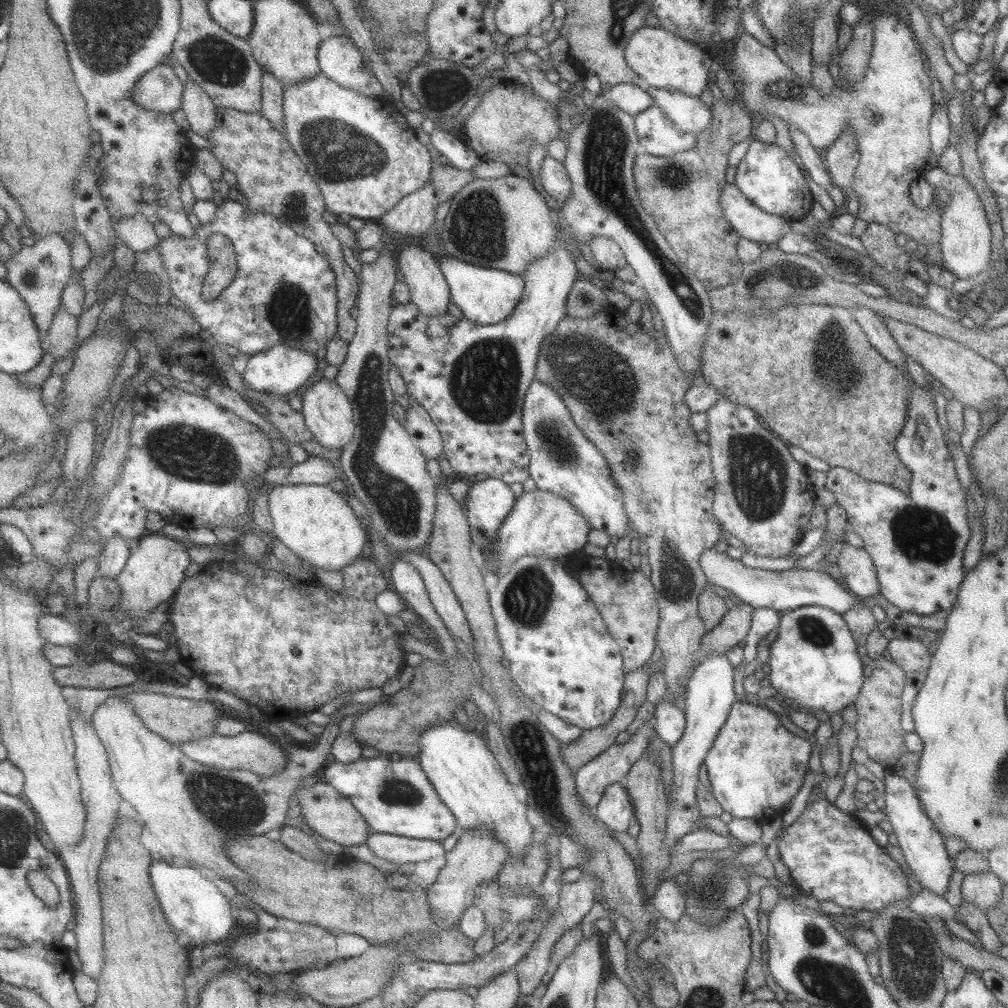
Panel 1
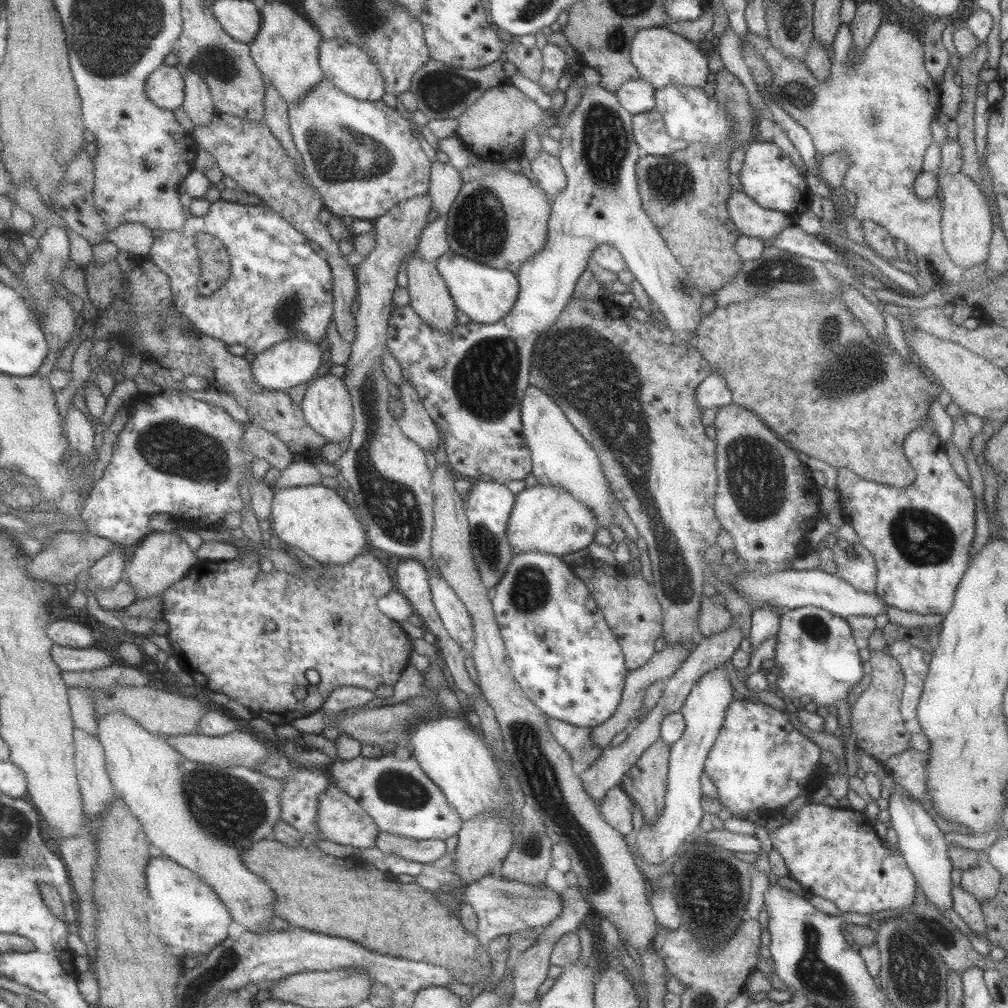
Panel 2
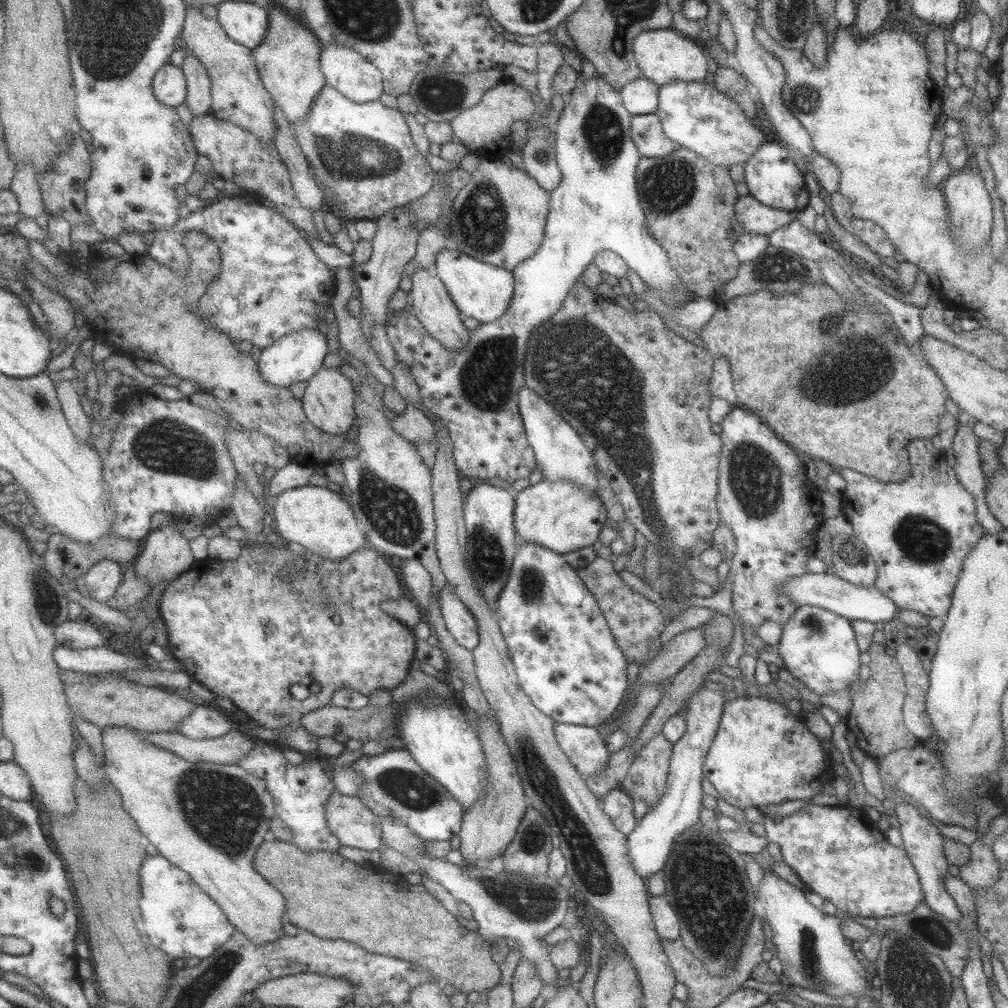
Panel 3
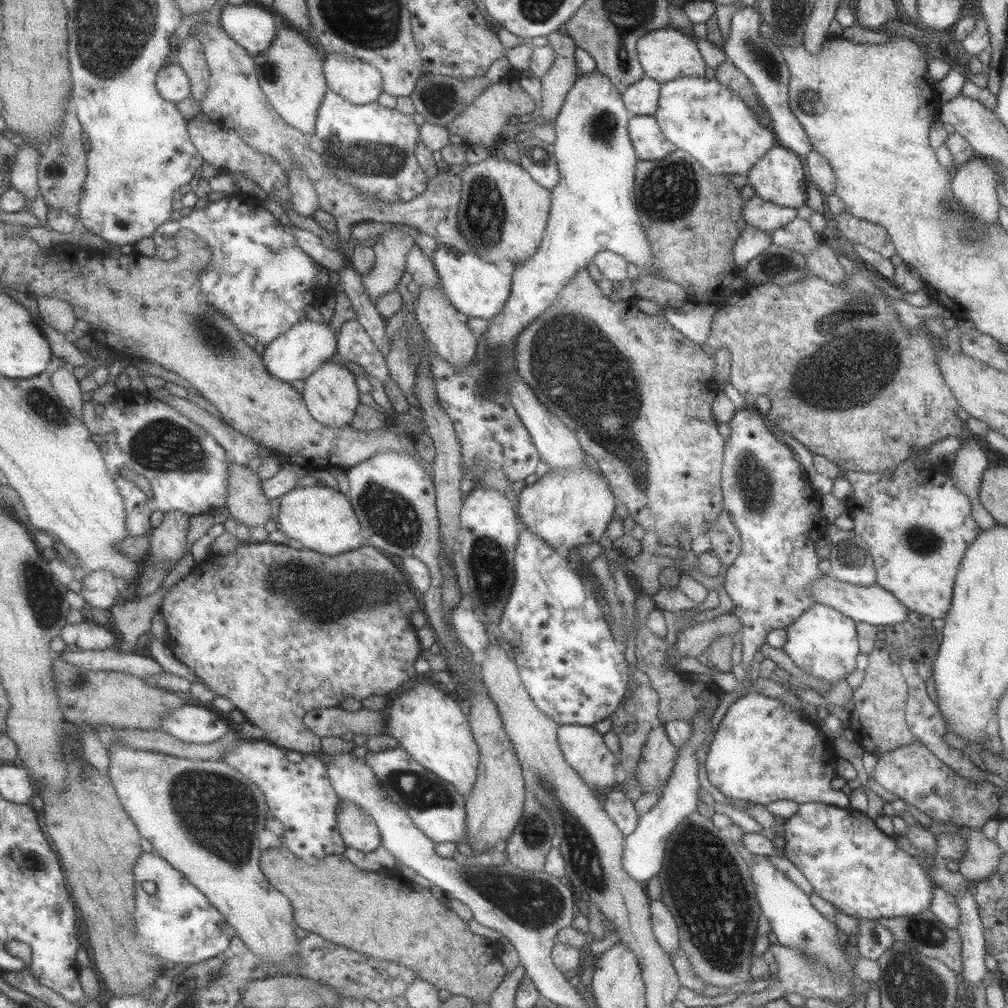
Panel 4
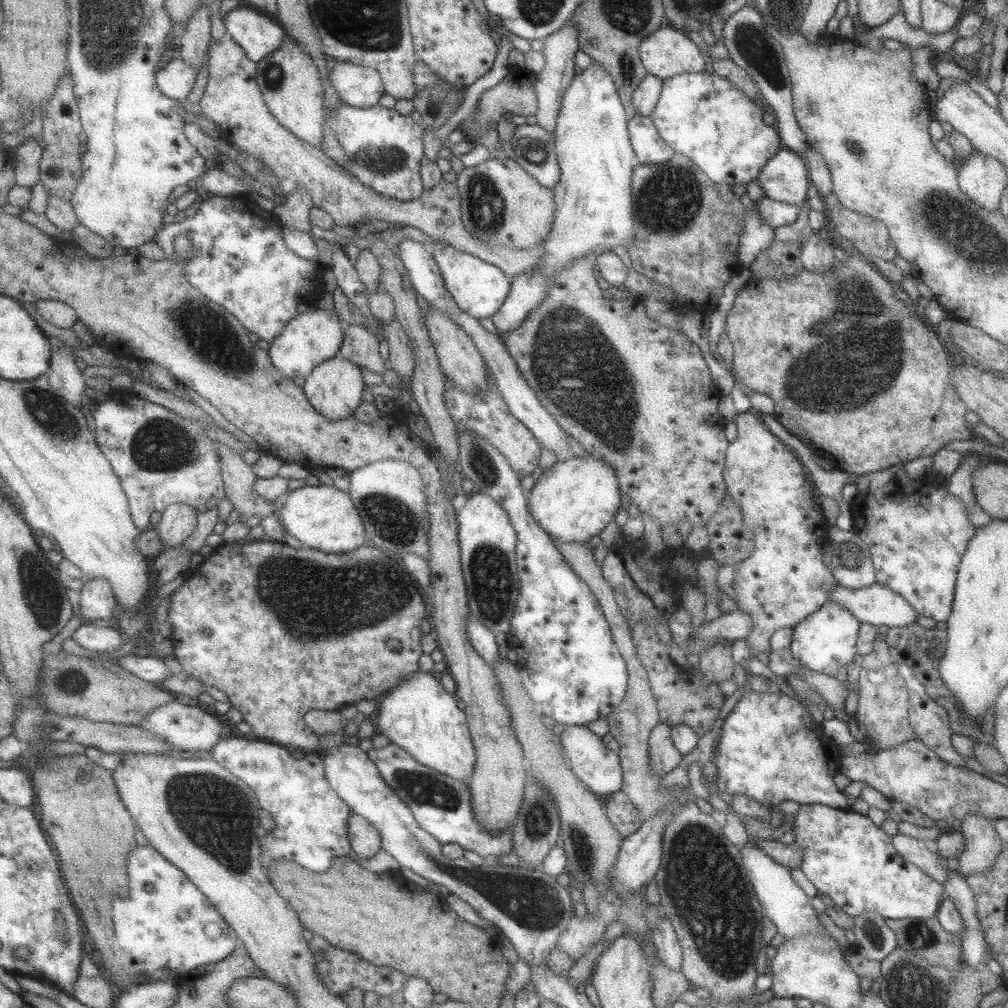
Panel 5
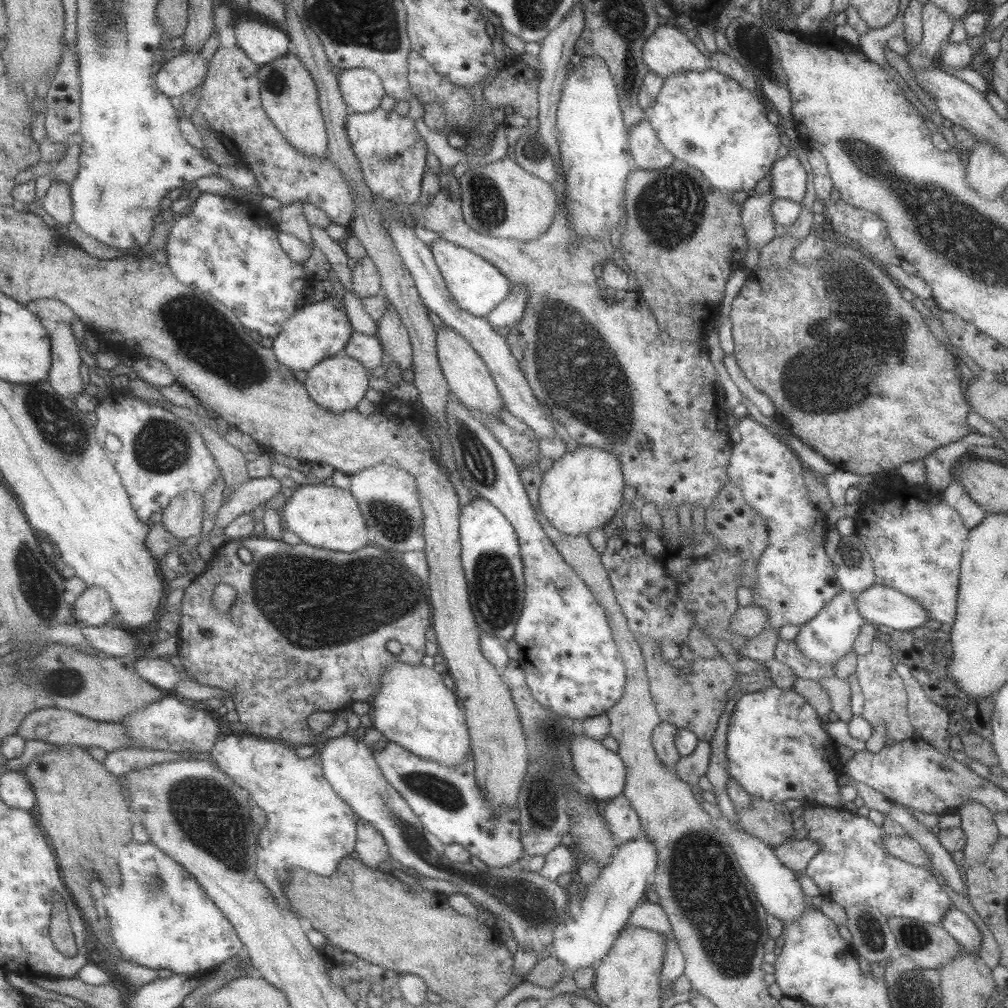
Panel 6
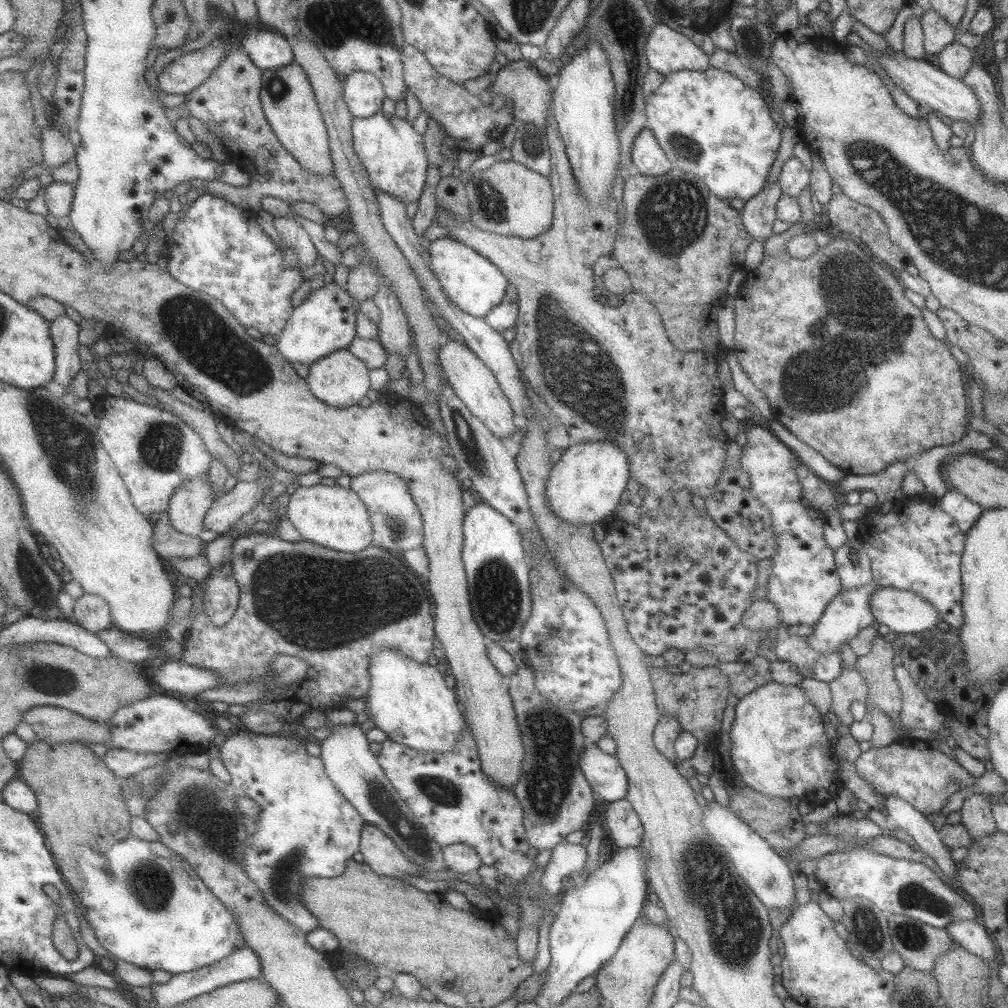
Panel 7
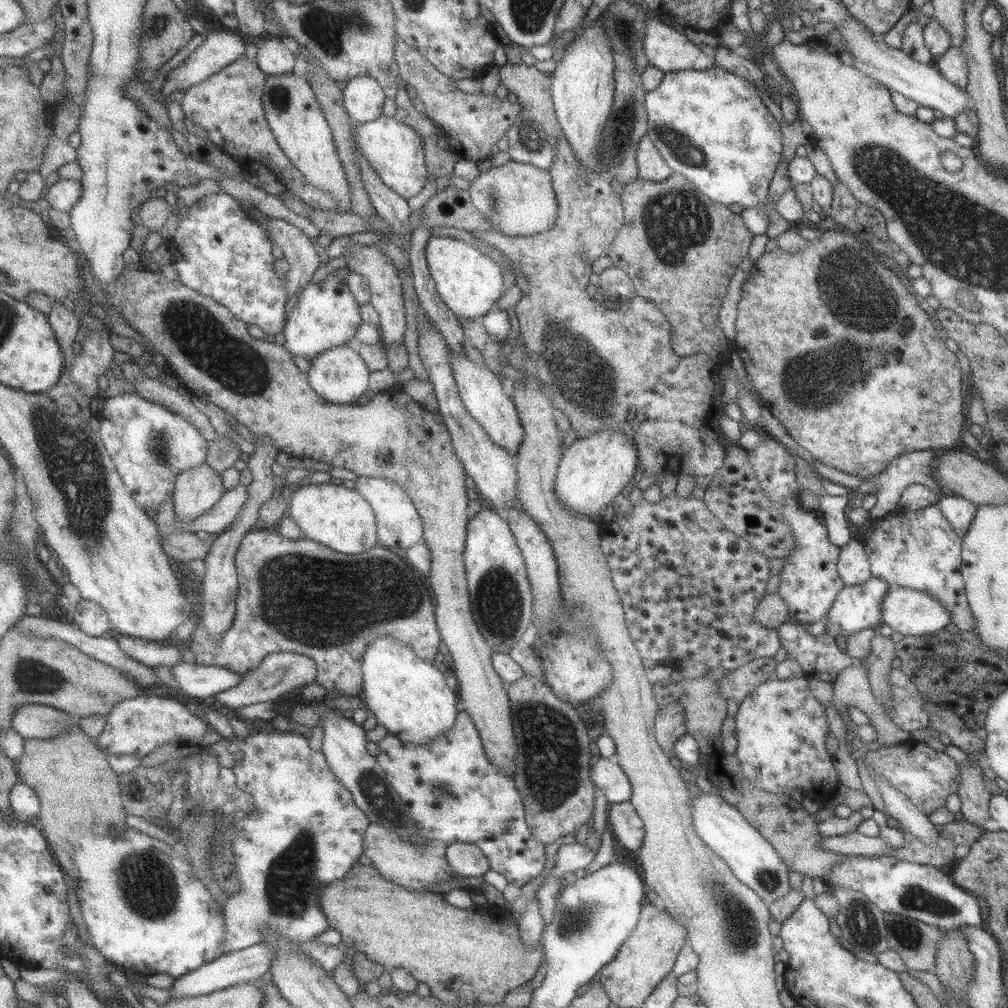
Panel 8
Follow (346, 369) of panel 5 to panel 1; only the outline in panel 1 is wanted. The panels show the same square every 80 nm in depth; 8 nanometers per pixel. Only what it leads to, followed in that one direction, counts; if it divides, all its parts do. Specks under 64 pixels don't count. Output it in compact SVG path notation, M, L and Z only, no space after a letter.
M323 378L303 390L304 392L300 396L302 404L300 413L312 439L323 448L329 448L329 450L342 449L352 439L355 426L351 404L349 404L345 393L337 386L334 379Z

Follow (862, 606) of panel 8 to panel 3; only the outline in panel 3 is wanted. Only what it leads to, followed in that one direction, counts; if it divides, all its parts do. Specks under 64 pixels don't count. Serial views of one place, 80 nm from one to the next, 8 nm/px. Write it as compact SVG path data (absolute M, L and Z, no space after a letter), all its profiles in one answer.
M802 605L782 624L776 650L785 669L815 694L831 694L858 680L860 650L849 621L823 608Z

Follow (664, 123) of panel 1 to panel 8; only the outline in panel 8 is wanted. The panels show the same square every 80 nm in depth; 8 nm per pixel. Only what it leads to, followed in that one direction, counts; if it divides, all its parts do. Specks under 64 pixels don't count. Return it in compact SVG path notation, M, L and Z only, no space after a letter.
M646 134L637 143L635 162L638 168L638 177L649 180L649 182L667 180L672 174L672 170L659 154L658 148L655 148Z

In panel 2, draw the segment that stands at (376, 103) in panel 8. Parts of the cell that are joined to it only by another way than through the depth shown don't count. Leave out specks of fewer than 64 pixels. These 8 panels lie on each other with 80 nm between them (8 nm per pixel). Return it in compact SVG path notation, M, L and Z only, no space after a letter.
M341 39L322 40L318 46L318 52L318 66L323 72L324 79L329 80L340 92L357 100L369 100L369 102L379 100L383 96L383 78L358 45L349 44Z

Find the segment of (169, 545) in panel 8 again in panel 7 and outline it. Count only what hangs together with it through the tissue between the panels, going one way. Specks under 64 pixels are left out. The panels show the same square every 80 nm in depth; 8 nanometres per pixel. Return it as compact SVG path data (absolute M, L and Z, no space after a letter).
M161 512L159 519L153 523L151 547L162 560L171 557L191 558L202 555L200 538L175 531L175 528L169 523L166 512Z

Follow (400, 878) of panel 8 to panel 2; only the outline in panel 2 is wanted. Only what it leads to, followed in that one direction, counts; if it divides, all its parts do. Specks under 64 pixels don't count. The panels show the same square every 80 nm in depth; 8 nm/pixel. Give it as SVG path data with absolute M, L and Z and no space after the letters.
M336 785L328 786L319 792L317 797L317 814L315 814L315 828L322 834L322 838L343 844L343 846L353 846L362 849L371 847L375 840L375 835L379 832L371 817L361 809L357 800L353 800L345 794L344 790Z

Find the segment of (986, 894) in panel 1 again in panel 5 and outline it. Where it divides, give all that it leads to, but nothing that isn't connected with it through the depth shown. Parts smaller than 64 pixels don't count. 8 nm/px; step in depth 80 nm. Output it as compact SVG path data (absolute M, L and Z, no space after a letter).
M968 814L961 820L960 831L964 838L963 852L957 857L958 869L961 875L975 874L985 872L995 862L996 856L1004 847L1004 842L999 838L994 826L993 820L981 816L980 814Z

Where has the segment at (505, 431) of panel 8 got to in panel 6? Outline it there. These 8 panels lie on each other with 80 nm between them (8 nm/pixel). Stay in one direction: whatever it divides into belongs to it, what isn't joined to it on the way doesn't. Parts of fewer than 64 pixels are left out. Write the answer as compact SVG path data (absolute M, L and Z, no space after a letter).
M446 325L445 328L435 327L434 341L436 342L438 363L447 381L451 396L455 396L461 404L467 405L467 408L477 409L480 413L490 417L498 417L496 414L501 407L504 407L503 401L488 368L471 348L469 342Z

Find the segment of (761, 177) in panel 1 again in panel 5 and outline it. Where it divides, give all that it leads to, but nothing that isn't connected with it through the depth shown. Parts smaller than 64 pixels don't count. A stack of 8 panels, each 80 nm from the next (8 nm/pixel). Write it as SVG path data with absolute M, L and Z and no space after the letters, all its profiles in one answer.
M781 147L759 170L757 185L765 197L801 208L809 187L808 170L800 154Z

